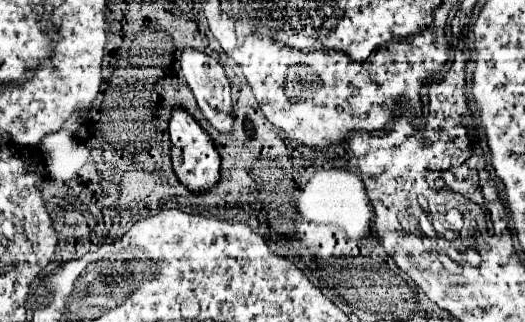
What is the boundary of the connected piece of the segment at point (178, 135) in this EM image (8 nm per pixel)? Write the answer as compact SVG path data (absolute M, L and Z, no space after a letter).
M174 107L170 117L170 141L172 141L172 165L174 173L178 175L180 183L184 183L190 191L200 193L212 187L220 173L220 153L212 137L198 125L198 121L192 117L192 113L184 107Z

